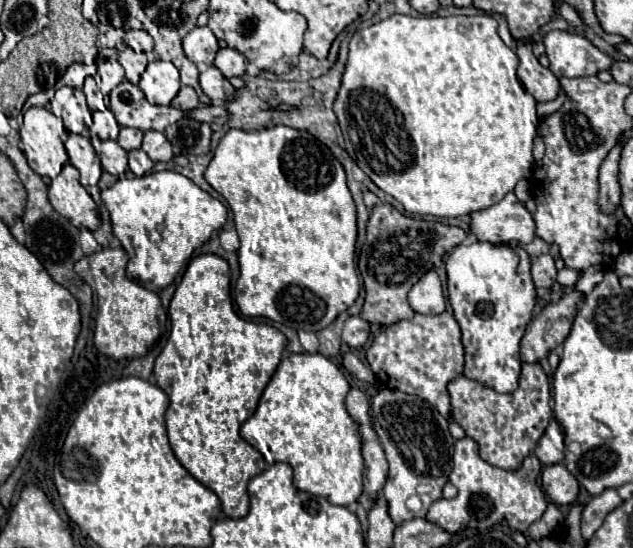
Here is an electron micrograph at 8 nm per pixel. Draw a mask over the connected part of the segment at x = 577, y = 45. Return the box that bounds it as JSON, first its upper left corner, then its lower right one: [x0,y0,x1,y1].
[543,31,613,77]

